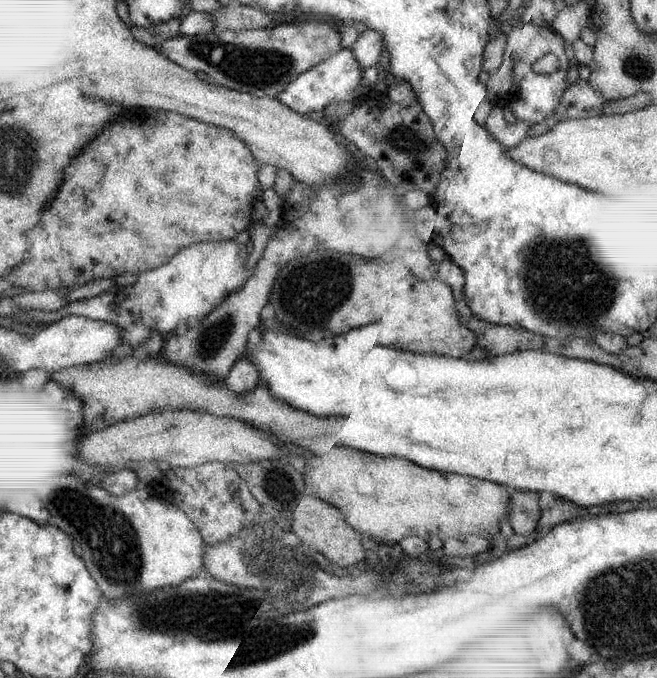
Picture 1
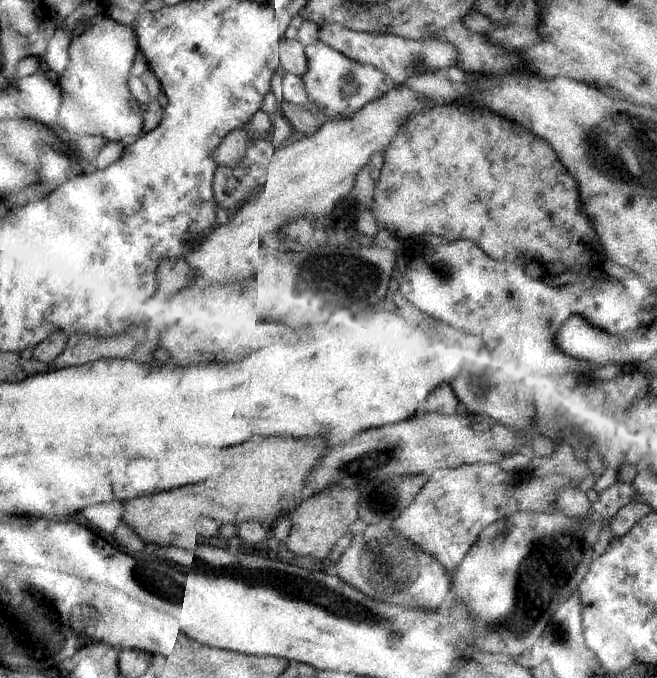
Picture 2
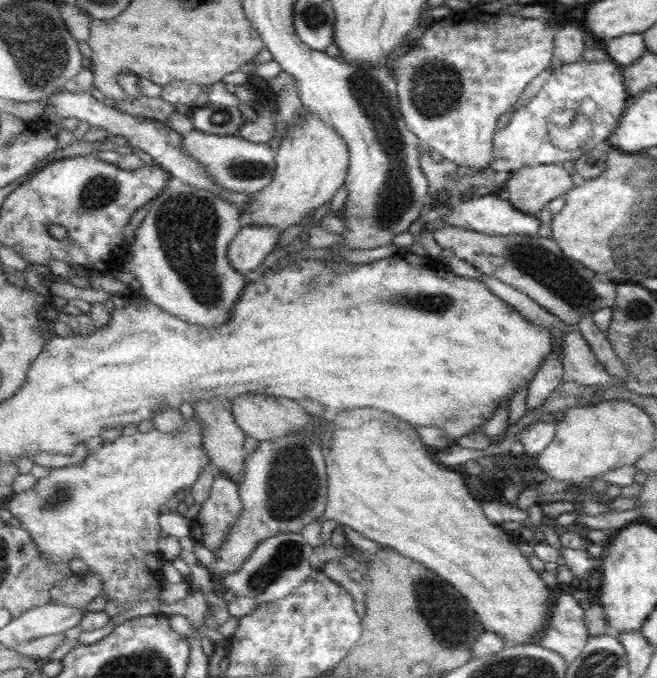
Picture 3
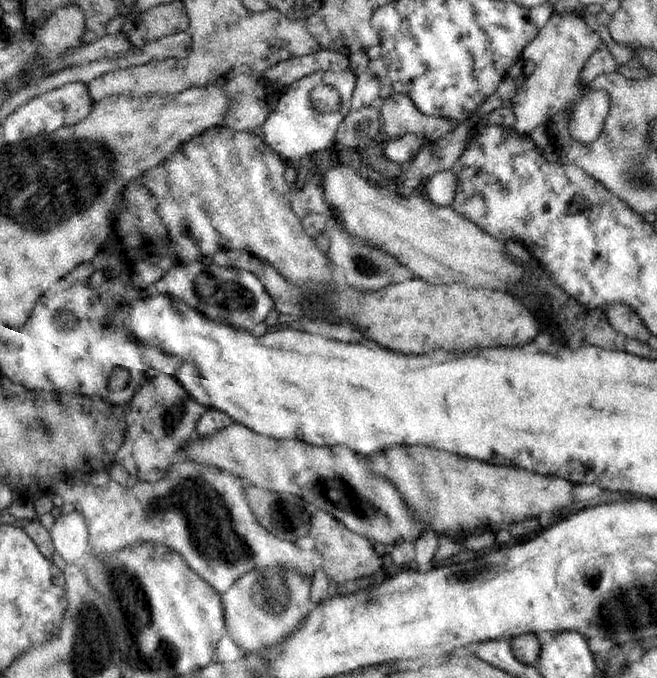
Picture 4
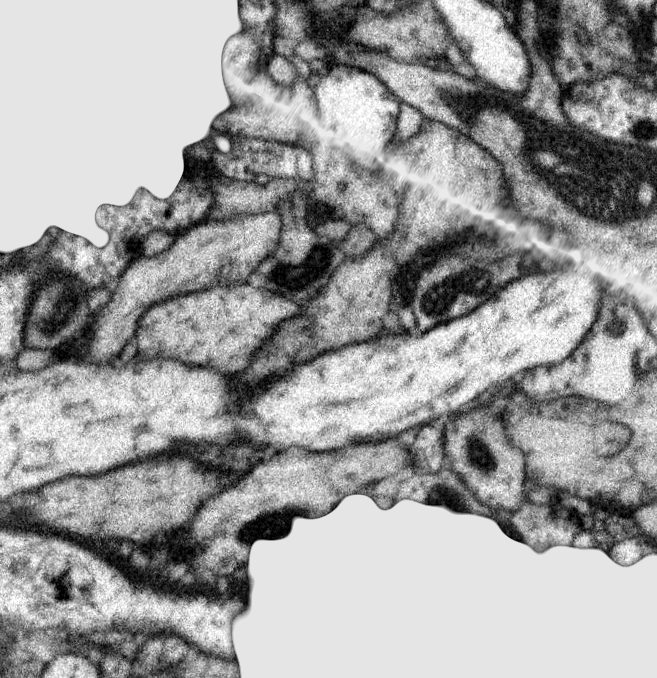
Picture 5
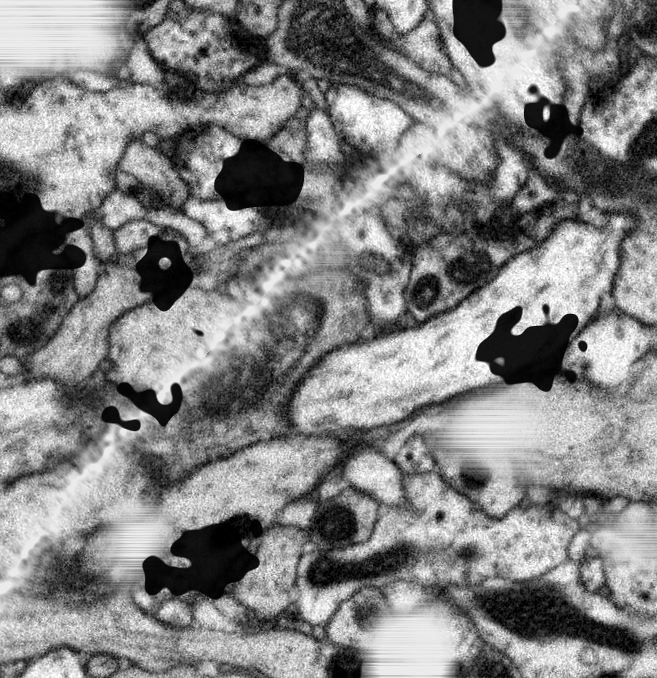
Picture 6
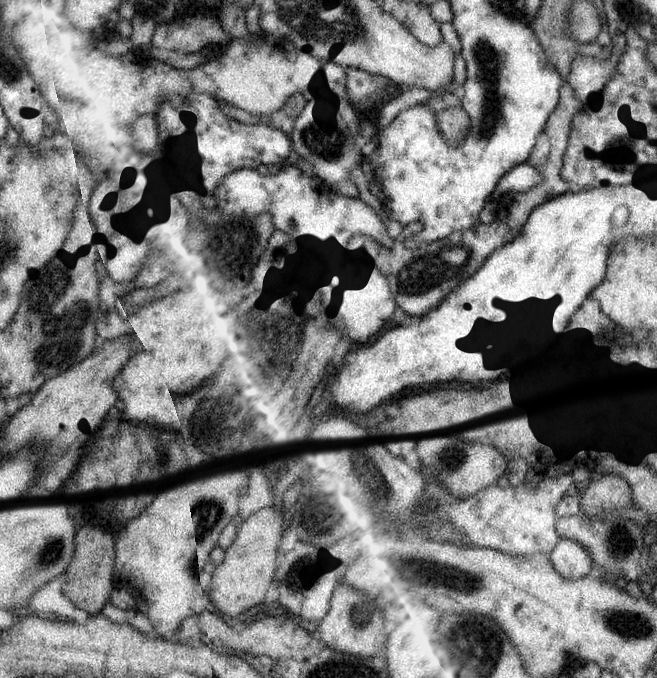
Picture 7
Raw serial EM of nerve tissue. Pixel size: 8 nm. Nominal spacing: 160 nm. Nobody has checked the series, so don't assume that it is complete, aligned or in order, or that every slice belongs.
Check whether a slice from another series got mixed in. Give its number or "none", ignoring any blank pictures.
3

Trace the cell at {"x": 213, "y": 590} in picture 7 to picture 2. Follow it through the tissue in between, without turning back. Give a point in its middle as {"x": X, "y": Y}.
{"x": 318, "y": 521}

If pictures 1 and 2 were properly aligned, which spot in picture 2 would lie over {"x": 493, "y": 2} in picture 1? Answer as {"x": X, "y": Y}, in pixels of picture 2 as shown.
{"x": 156, "y": 28}

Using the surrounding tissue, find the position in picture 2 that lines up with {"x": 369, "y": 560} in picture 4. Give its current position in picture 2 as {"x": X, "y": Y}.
{"x": 285, "y": 551}

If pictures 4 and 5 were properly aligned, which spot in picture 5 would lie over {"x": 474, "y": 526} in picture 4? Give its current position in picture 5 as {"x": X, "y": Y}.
{"x": 176, "y": 535}

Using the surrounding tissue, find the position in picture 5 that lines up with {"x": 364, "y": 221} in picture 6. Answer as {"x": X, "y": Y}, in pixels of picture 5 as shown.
{"x": 370, "y": 237}

